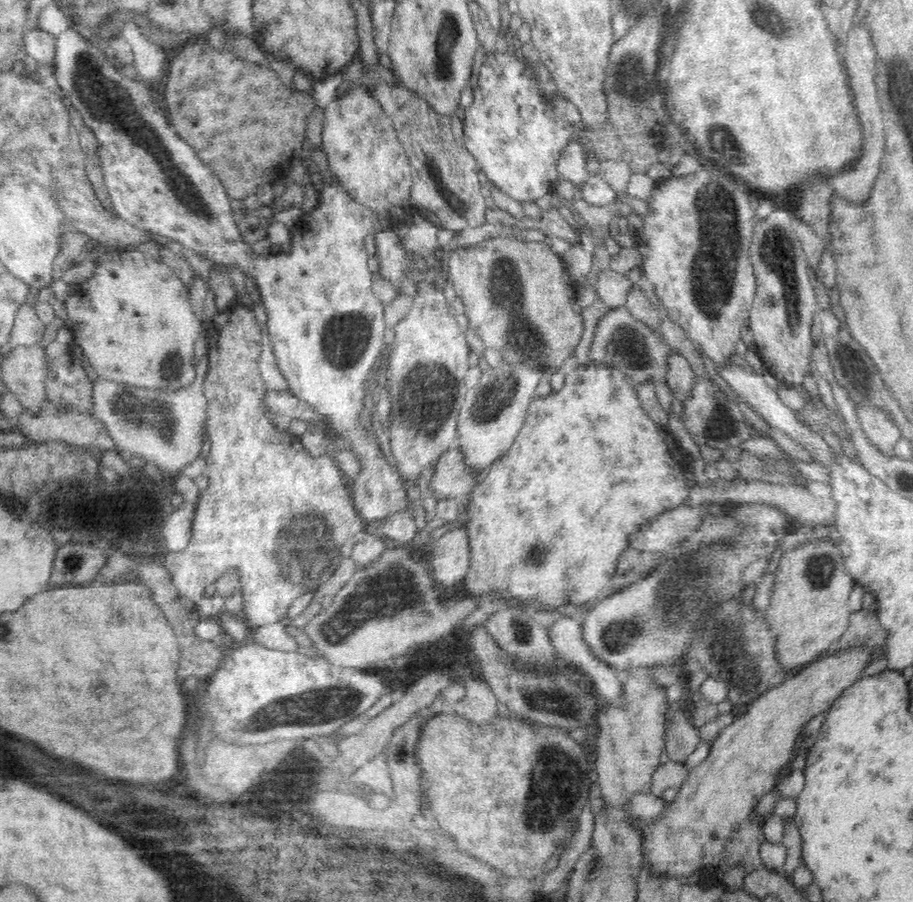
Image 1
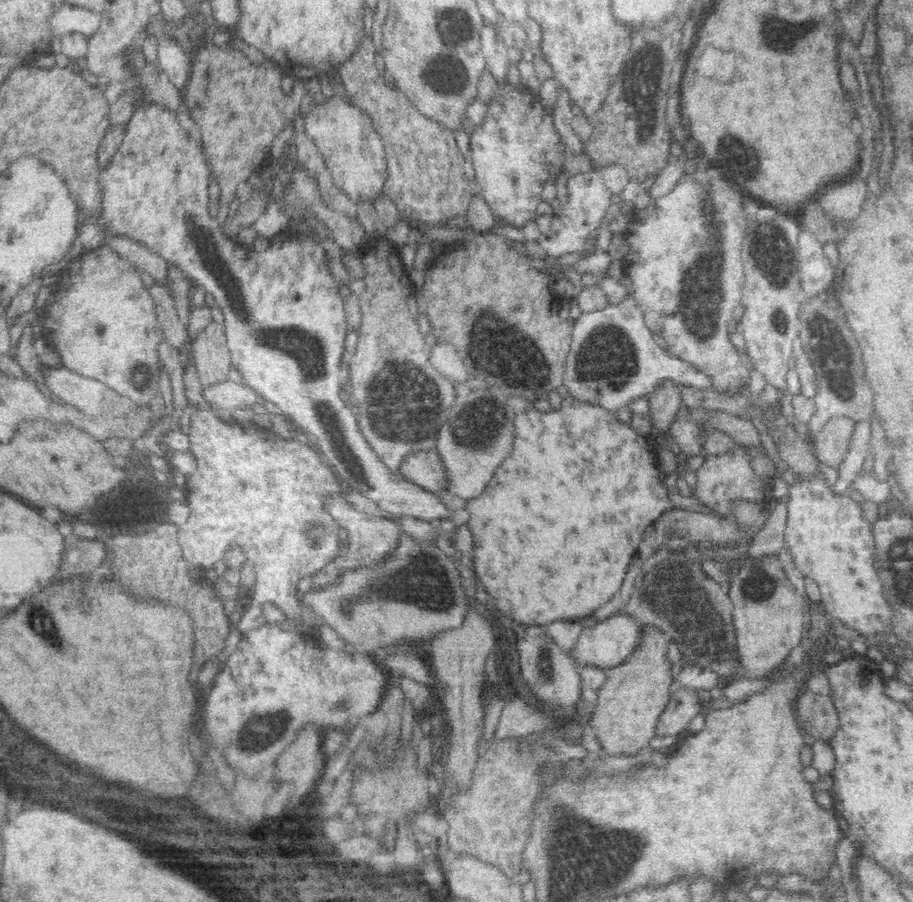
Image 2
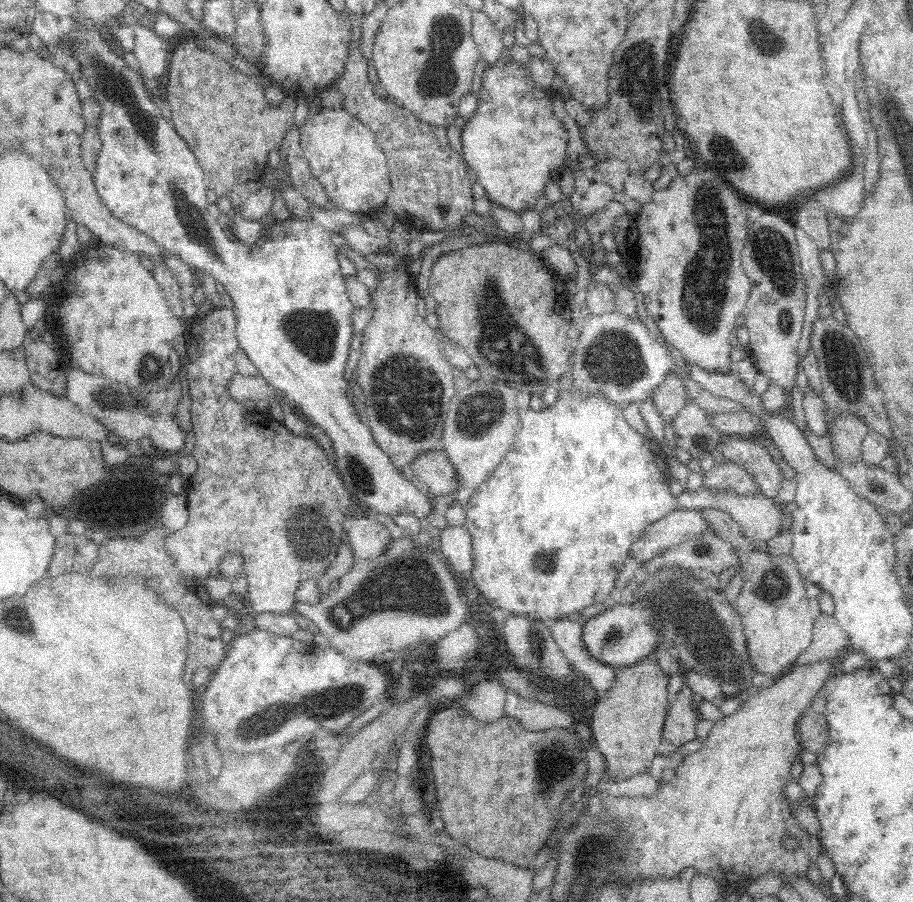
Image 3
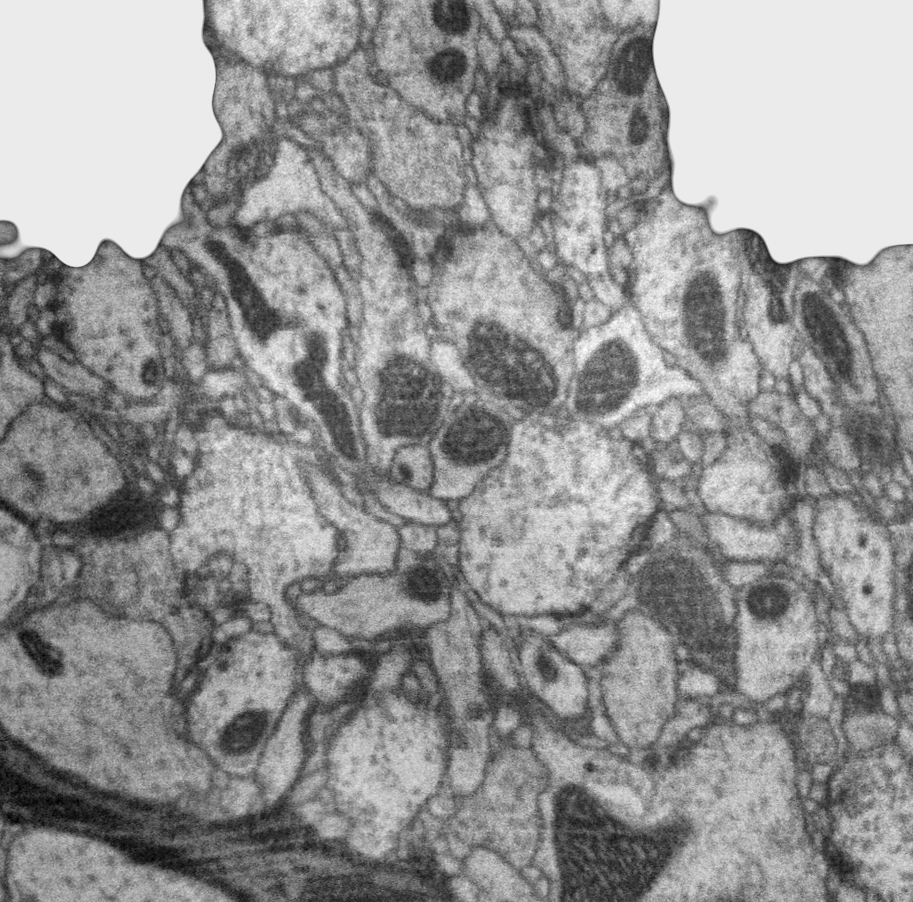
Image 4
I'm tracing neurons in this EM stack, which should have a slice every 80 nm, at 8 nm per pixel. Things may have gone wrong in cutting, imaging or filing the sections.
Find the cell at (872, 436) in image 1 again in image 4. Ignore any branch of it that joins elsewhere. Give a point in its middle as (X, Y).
(841, 447)

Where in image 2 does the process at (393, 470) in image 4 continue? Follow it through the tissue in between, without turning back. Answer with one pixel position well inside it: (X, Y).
(423, 468)

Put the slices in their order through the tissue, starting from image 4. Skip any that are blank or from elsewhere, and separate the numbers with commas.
4, 2, 3, 1

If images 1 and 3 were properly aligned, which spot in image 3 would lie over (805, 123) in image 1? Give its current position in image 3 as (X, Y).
(791, 132)

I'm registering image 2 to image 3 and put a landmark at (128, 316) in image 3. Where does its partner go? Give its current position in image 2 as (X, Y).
(119, 324)

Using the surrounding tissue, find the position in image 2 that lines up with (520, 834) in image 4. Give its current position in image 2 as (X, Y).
(502, 848)

